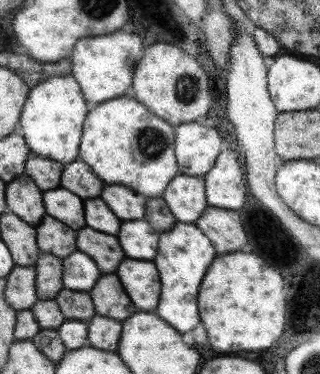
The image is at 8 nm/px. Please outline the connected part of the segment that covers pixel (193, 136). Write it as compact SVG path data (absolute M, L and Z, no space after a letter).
M186 123L176 126L175 136L180 175L200 178L211 172L221 152L220 135L200 123Z

